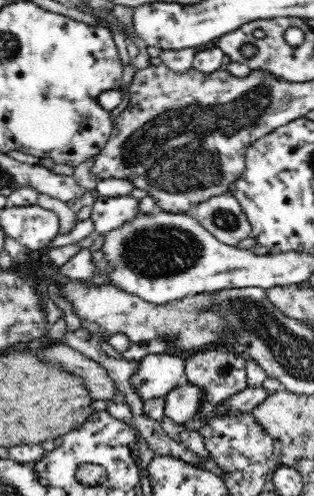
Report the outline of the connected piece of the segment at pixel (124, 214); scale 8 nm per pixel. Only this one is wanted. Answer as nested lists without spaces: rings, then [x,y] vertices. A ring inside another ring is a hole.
[[[129,196],[99,197],[92,205],[95,232],[108,233],[126,222],[132,221],[139,213],[139,199]]]

